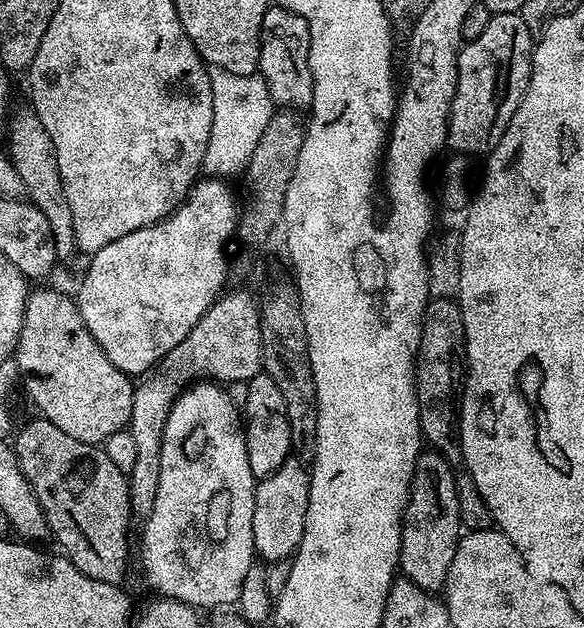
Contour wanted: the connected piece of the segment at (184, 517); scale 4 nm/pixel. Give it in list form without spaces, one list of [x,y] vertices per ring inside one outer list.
[[[197,380],[187,388],[180,391],[176,399],[172,401],[166,424],[162,432],[162,464],[160,465],[160,475],[158,476],[158,492],[154,496],[154,508],[143,519],[144,522],[144,570],[148,573],[148,582],[156,589],[155,593],[160,596],[181,596],[188,605],[197,608],[204,606],[224,606],[220,608],[232,608],[237,605],[239,594],[242,592],[242,584],[246,577],[246,572],[257,561],[258,555],[254,548],[254,496],[256,495],[257,475],[248,449],[246,448],[246,438],[242,425],[242,414],[232,403],[232,398],[227,394],[223,385],[211,380]]]

